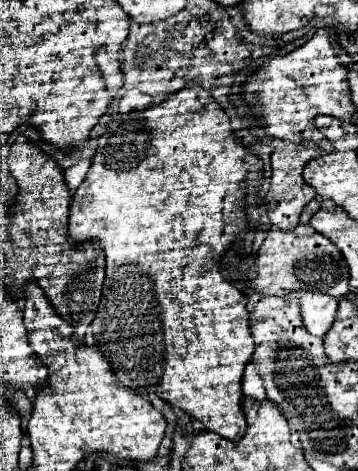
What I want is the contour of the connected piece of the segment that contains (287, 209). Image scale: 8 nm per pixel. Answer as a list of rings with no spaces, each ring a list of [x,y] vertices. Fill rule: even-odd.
[[[311,141],[309,143],[301,143],[301,145],[293,145],[293,143],[285,143],[281,149],[275,149],[271,155],[271,167],[273,167],[273,175],[271,175],[271,191],[267,193],[265,199],[265,207],[269,213],[269,219],[273,225],[277,225],[283,231],[289,231],[293,227],[297,227],[299,217],[303,207],[315,197],[313,187],[309,187],[303,181],[303,167],[311,161],[321,157],[323,151],[317,147],[317,143]]]

